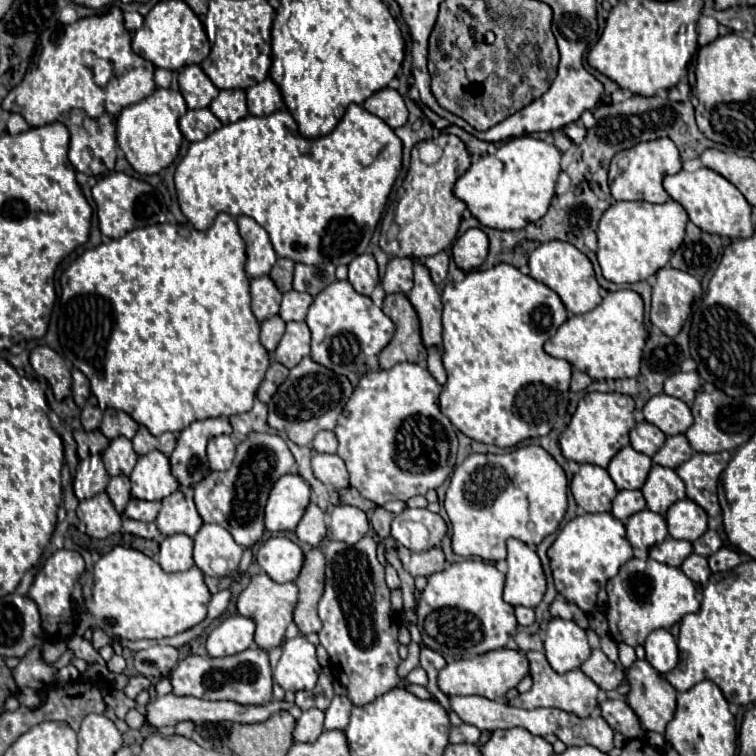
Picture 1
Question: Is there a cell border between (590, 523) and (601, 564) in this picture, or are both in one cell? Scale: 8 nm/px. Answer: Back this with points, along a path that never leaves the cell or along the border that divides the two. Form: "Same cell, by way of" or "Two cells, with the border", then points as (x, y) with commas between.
Same cell, by way of (593, 545)

